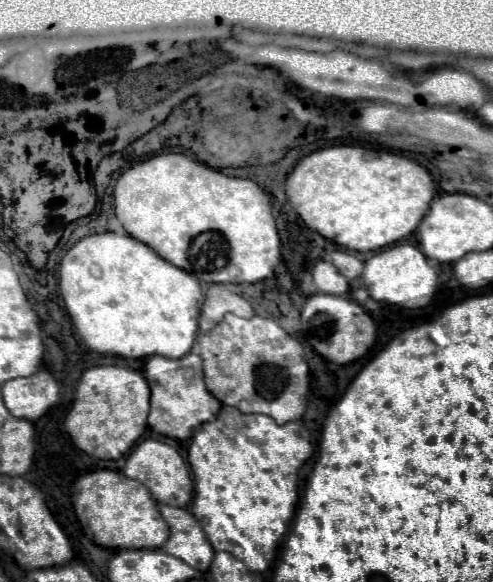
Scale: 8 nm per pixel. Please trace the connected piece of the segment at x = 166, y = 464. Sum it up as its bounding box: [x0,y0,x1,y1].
[123,439,193,507]

